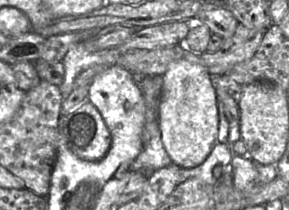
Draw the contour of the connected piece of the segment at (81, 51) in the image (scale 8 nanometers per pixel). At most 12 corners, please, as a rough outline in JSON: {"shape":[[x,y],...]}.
{"shape":[[85,42],[72,45],[61,61],[63,99],[79,74],[94,65],[113,62],[117,49],[89,51]]}

